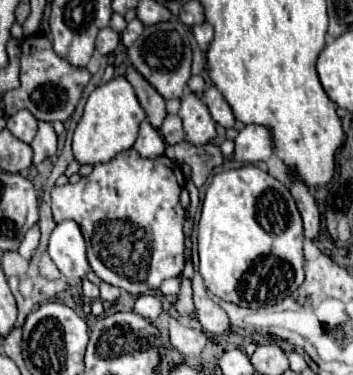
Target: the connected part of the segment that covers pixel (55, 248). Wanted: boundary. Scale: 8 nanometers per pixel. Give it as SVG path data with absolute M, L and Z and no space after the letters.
M71 219L57 223L53 229L49 239L49 255L67 279L83 279L91 269L83 233Z

